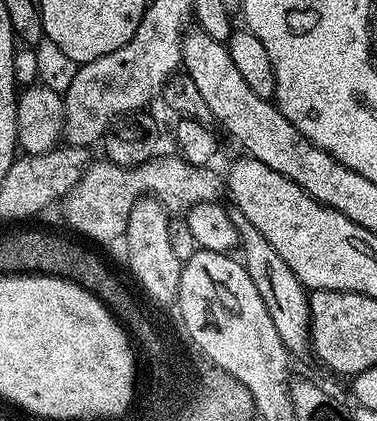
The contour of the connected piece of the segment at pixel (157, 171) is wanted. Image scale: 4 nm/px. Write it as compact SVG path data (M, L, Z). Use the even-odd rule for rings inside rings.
M157 154L136 168L123 168L107 158L89 164L78 184L62 201L69 226L100 244L108 244L123 237L134 202L151 198L160 201L169 213L184 214L202 202L217 203L220 195L225 195L225 177L221 173L219 176L215 167L199 168L183 160L179 154L171 155Z

